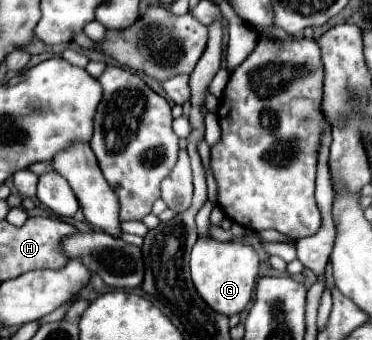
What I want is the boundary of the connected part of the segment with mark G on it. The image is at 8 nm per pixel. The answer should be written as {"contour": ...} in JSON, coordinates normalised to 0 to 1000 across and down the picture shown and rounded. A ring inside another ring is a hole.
{"contour":[[[532,703],[511,756],[516,832],[532,868],[581,915],[624,932],[661,909],[694,815],[694,750],[672,721],[640,709],[591,715],[581,703]]]}

